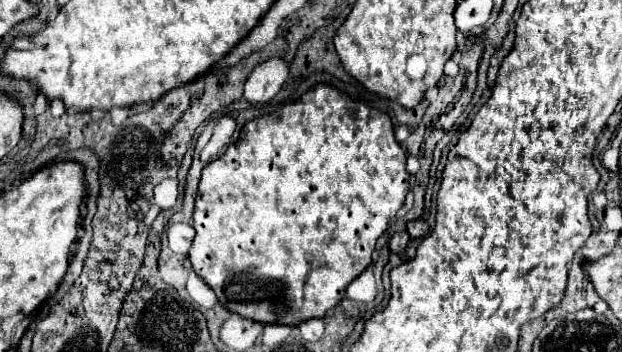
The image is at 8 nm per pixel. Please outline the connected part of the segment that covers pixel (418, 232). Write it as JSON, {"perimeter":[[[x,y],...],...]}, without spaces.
{"perimeter":[[[413,220],[407,224],[407,232],[411,236],[411,240],[417,240],[417,238],[423,238],[429,234],[429,224],[425,220]]]}

